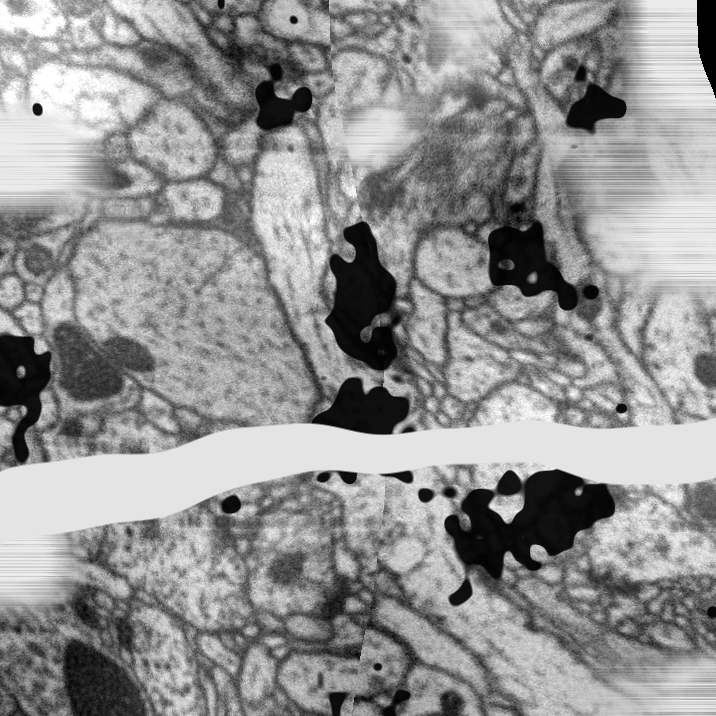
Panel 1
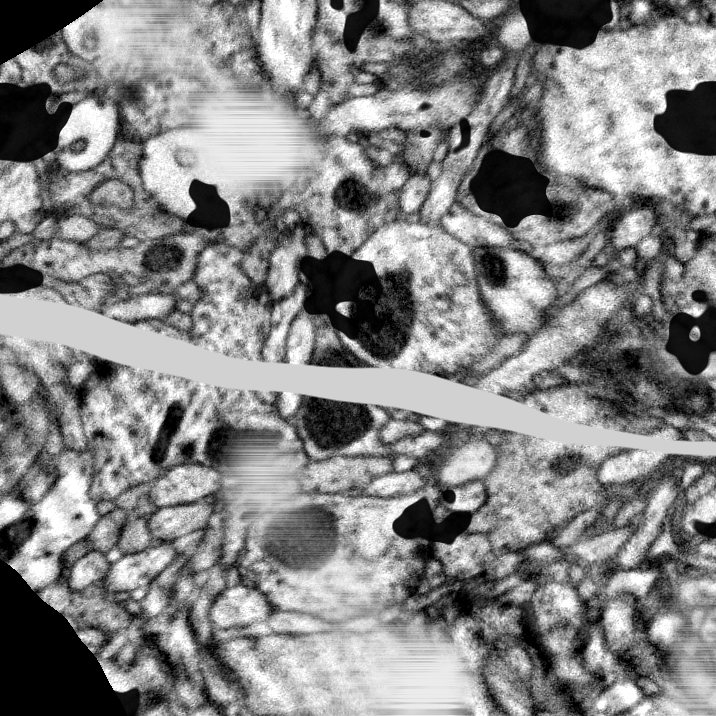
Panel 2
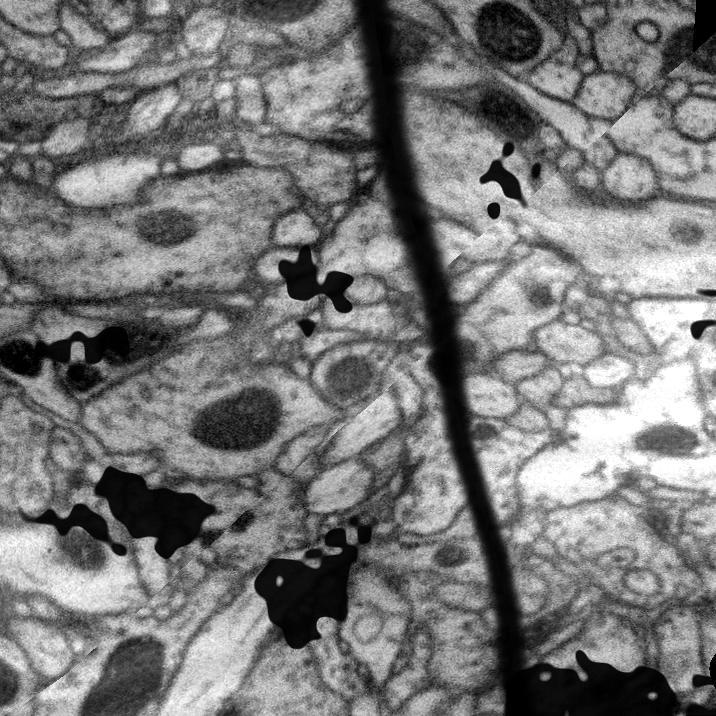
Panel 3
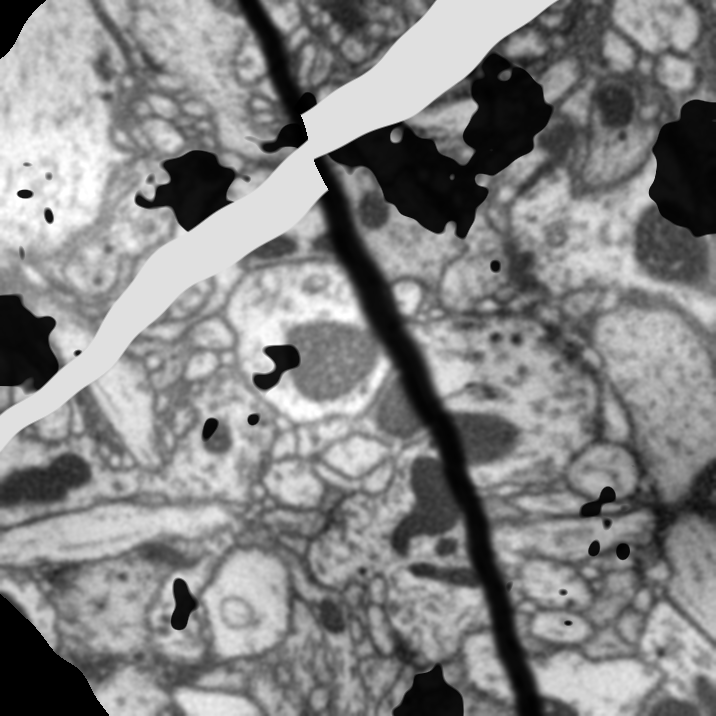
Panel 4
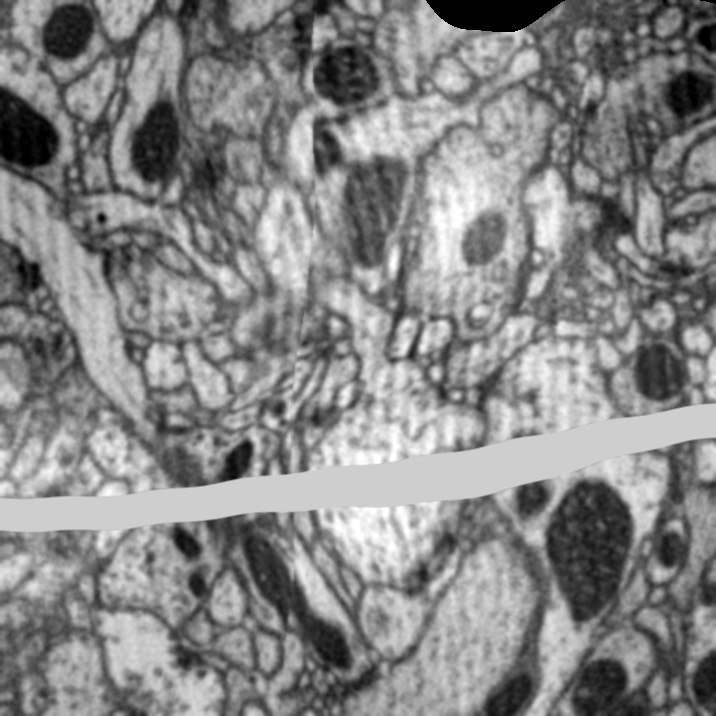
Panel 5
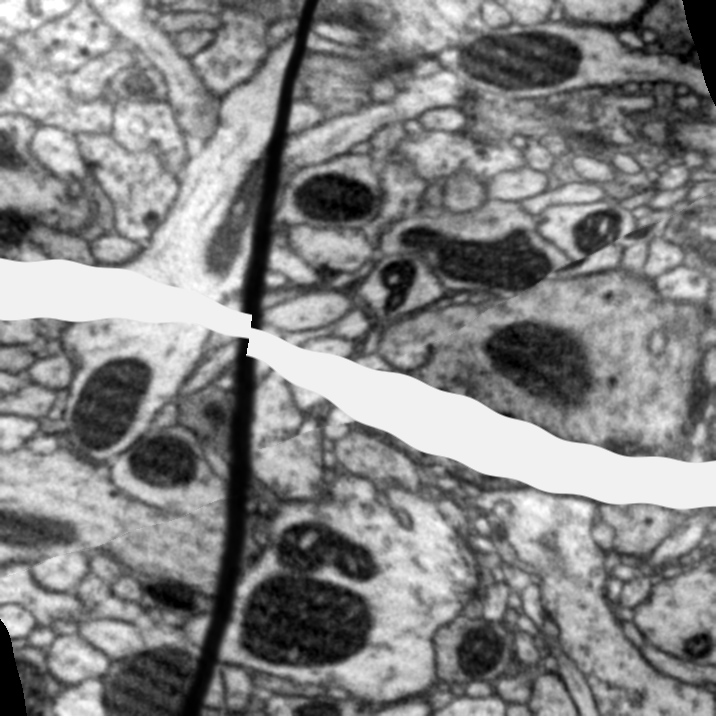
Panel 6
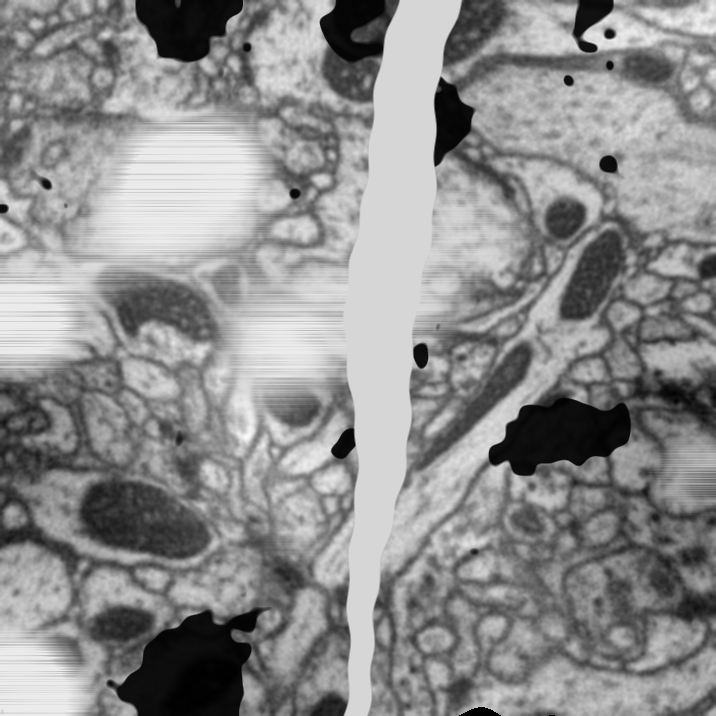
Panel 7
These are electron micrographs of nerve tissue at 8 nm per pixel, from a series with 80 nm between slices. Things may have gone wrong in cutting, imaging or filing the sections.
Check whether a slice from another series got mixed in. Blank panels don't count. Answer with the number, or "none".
1

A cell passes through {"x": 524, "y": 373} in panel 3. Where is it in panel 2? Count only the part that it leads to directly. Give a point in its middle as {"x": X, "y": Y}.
{"x": 170, "y": 522}

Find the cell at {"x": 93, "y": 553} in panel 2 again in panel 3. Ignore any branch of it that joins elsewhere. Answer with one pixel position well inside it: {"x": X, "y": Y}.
{"x": 611, "y": 371}

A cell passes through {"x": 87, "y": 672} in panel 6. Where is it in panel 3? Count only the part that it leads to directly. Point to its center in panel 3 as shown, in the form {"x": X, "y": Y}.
{"x": 604, "y": 95}

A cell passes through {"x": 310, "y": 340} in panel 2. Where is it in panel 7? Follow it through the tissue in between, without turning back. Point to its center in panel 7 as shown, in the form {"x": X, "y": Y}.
{"x": 309, "y": 455}

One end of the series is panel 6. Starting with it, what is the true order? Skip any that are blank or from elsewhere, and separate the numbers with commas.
6, 7, 5, 3, 4, 2

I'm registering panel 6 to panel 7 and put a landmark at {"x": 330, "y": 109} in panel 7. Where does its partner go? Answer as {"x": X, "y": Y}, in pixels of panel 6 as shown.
{"x": 346, "y": 511}

